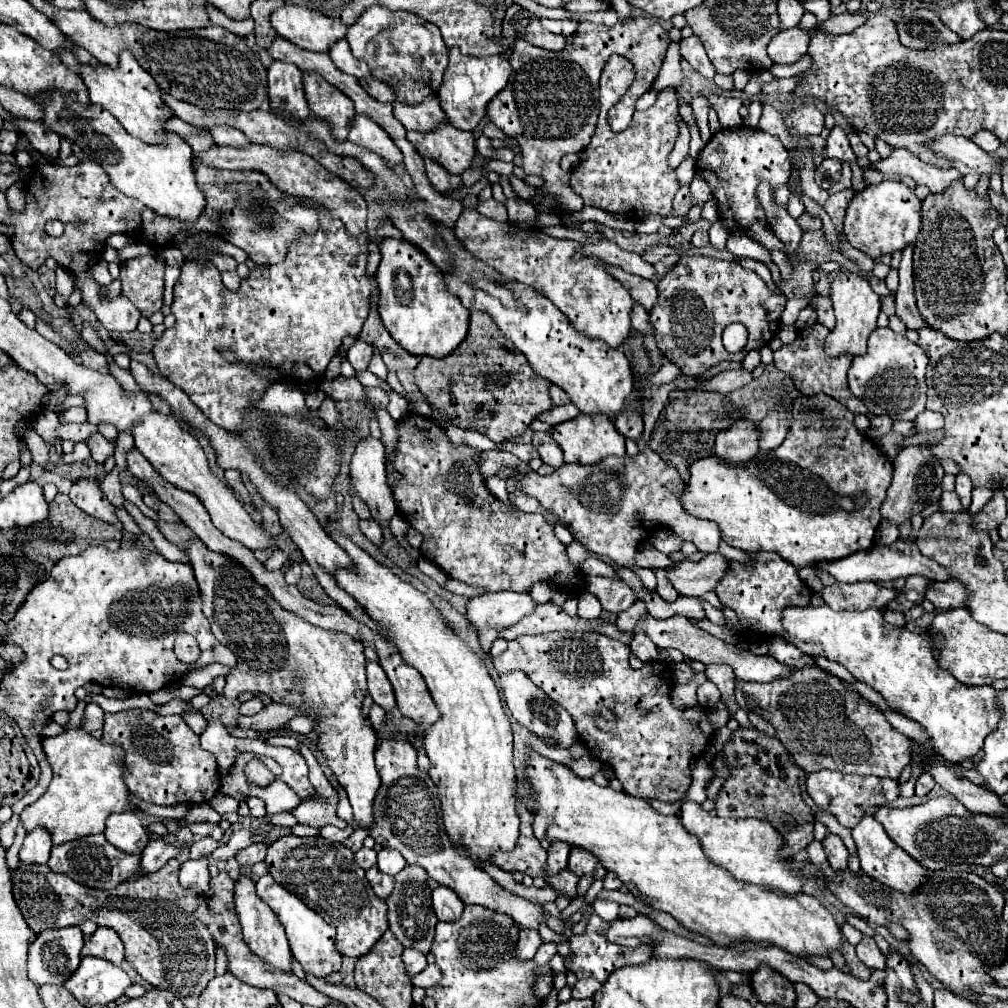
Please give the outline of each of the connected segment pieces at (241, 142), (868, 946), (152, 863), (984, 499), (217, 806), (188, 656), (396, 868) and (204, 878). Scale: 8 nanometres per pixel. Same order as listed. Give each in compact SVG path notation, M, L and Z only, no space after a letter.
M214 126L210 128L214 142L218 146L232 146L232 148L248 148L252 142L246 140L246 136L242 132L238 132L232 126Z
M864 936L862 940L860 940L860 944L856 946L856 954L858 954L858 958L868 966L868 968L886 968L886 958L884 958L884 954L878 950L878 946L876 946L876 942L870 938L870 936Z
M150 840L140 858L140 874L160 870L170 858L176 858L178 854L180 850L172 844L166 844L164 840Z
M974 488L974 492L972 492L972 504L970 504L970 508L968 508L968 512L972 514L972 516L976 516L978 512L982 512L982 508L988 504L988 500L992 498L992 490L986 490L986 488Z
M234 798L214 800L214 802L210 802L210 806L212 806L218 814L224 814L224 812L238 812L238 800L234 800Z
M180 634L176 638L176 656L182 660L182 662L196 662L196 658L200 656L200 648L196 646L196 640L190 636L190 634Z
M384 848L384 850L378 852L378 868L380 868L384 874L396 876L404 866L406 866L406 860L404 860L404 856L400 856L398 850Z
M206 858L200 860L186 860L180 868L180 884L182 888L188 888L196 894L202 894L208 890L208 862Z

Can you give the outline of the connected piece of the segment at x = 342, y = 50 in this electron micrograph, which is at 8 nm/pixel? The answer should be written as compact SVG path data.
M346 38L336 40L336 42L330 46L328 56L330 56L332 62L334 62L342 72L346 72L346 74L352 74L352 76L356 76L356 78L362 78L362 76L368 76L368 74L370 74L366 62L362 62L362 60L358 60L358 58L352 56Z

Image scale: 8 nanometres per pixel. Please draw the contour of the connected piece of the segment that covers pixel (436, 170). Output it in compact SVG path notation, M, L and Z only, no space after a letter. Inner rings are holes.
M424 158L424 166L426 166L426 174L428 174L428 178L430 178L430 182L436 190L448 192L448 190L462 188L462 178L446 172L446 168L442 168L438 162L434 162L430 158Z

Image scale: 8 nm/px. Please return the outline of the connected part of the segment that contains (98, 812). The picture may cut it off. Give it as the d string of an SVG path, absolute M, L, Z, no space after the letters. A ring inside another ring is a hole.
M84 728L64 730L60 736L44 738L42 746L54 770L54 778L46 794L20 814L20 820L28 832L36 826L44 826L52 834L52 842L62 844L74 838L104 832L104 822L114 812L138 810L130 802L130 790L124 782L126 766L122 762L122 746L106 744Z

